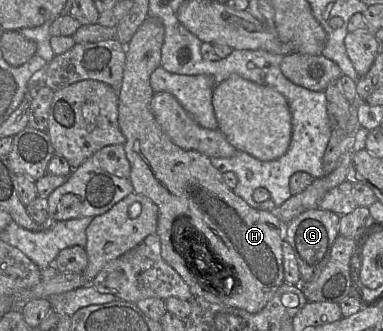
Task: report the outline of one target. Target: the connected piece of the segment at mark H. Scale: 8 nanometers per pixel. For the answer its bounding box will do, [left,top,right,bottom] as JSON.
[118,16,285,313]

